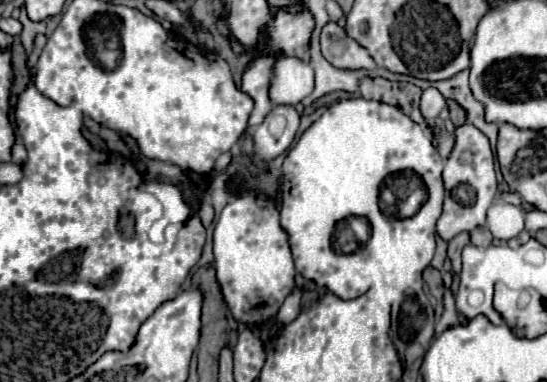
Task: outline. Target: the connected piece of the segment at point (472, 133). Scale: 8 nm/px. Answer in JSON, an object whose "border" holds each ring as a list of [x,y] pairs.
{"border":[[[471,123],[455,127],[455,147],[445,161],[443,181],[445,181],[445,205],[443,215],[437,221],[437,233],[445,241],[449,241],[461,231],[473,231],[475,227],[485,225],[487,209],[495,203],[499,187],[489,139]]]}

